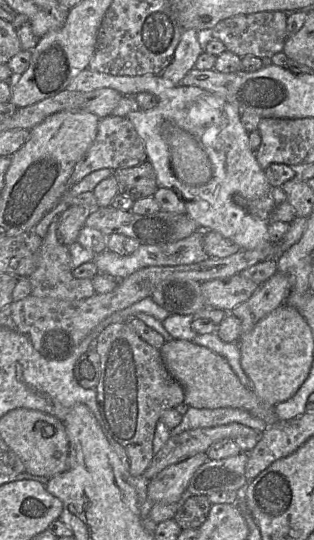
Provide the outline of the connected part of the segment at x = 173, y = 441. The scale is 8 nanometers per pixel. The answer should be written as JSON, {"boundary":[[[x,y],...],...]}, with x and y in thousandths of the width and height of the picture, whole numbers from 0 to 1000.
{"boundary":[[[736,783],[541,806],[522,826],[490,843],[478,863],[455,880],[481,889],[541,861],[580,856],[621,841],[656,839],[666,828],[697,815],[748,813],[758,807],[825,807],[828,804],[774,785]]]}

